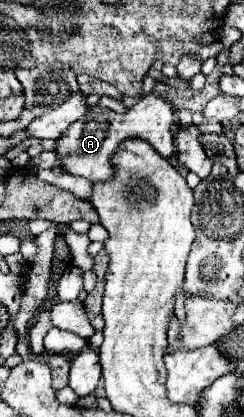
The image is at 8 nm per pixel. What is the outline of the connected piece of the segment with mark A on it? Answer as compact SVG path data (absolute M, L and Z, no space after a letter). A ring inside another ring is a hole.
M154 92L144 96L136 106L132 106L128 111L110 120L78 120L70 124L70 128L64 132L60 140L56 140L56 152L60 158L60 168L68 174L74 176L84 176L90 182L108 182L114 178L114 166L110 164L112 154L116 148L128 140L128 138L142 138L148 144L154 146L158 154L162 154L166 160L176 156L176 146L174 146L174 136L172 136L171 126L174 120L174 112L170 104L156 96Z

